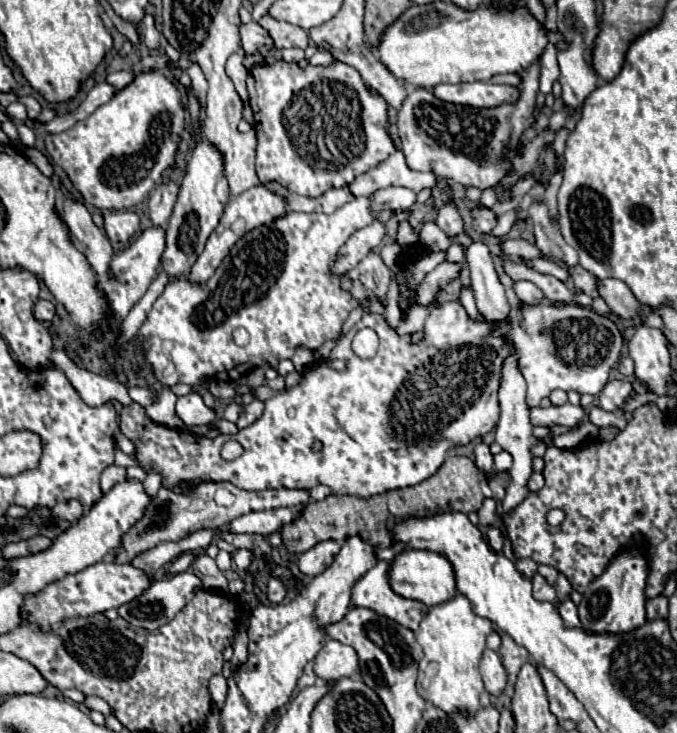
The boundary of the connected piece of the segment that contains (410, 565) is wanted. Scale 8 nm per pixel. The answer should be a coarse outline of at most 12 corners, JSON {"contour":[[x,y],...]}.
{"contour":[[430,550],[392,560],[396,594],[426,606],[456,596],[450,560]]}

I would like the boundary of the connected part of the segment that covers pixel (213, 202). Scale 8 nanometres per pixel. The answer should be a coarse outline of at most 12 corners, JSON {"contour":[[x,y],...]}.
{"contour":[[190,154],[166,228],[162,270],[180,278],[228,202],[222,154]]}

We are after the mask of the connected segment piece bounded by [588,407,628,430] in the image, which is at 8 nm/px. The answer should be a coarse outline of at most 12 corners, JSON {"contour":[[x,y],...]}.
{"contour":[[594,407],[588,414],[599,428],[623,430],[628,423],[616,413]]}

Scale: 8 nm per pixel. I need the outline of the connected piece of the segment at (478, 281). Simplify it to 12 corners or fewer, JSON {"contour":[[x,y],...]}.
{"contour":[[472,242],[466,262],[486,322],[506,322],[510,304],[488,246]]}

